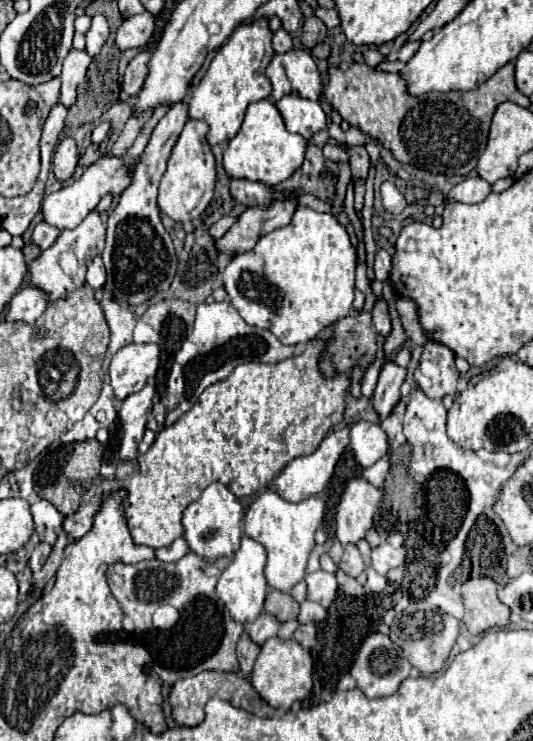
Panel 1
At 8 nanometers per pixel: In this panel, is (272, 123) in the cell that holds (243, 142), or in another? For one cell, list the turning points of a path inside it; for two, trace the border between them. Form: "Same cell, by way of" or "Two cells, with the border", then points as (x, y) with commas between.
Same cell, by way of (253, 142)

